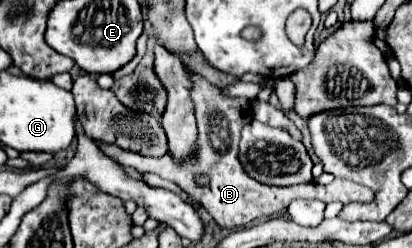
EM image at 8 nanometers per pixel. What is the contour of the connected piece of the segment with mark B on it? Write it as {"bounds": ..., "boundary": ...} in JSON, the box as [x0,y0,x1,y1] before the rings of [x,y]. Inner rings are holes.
{"bounds":[98,60,374,230],"boundary":[[[182,60],[182,62],[184,62],[186,72],[190,72],[190,80],[192,80],[190,96],[192,96],[194,112],[196,112],[196,120],[198,120],[198,156],[196,156],[196,160],[192,160],[192,168],[172,168],[172,158],[168,154],[162,158],[146,158],[146,156],[138,156],[134,152],[124,152],[118,146],[98,142],[106,156],[118,160],[124,166],[132,166],[138,172],[154,172],[166,180],[176,182],[184,192],[188,192],[194,200],[198,200],[206,208],[206,212],[216,220],[216,224],[220,224],[222,228],[228,228],[228,230],[240,230],[258,218],[280,216],[280,212],[284,212],[290,206],[290,202],[296,198],[320,198],[326,204],[334,202],[334,200],[348,204],[348,202],[366,202],[366,200],[374,198],[374,192],[370,192],[370,188],[360,186],[350,180],[342,180],[342,178],[334,178],[334,182],[328,186],[320,186],[320,184],[310,182],[310,184],[298,184],[298,186],[286,186],[286,188],[266,186],[266,184],[252,180],[244,172],[244,168],[238,160],[240,130],[252,120],[250,100],[224,94],[218,86],[210,84],[204,76],[198,76],[196,72],[192,72],[188,68],[186,60]],[[200,174],[210,176],[208,186],[194,184],[194,178]]]}

